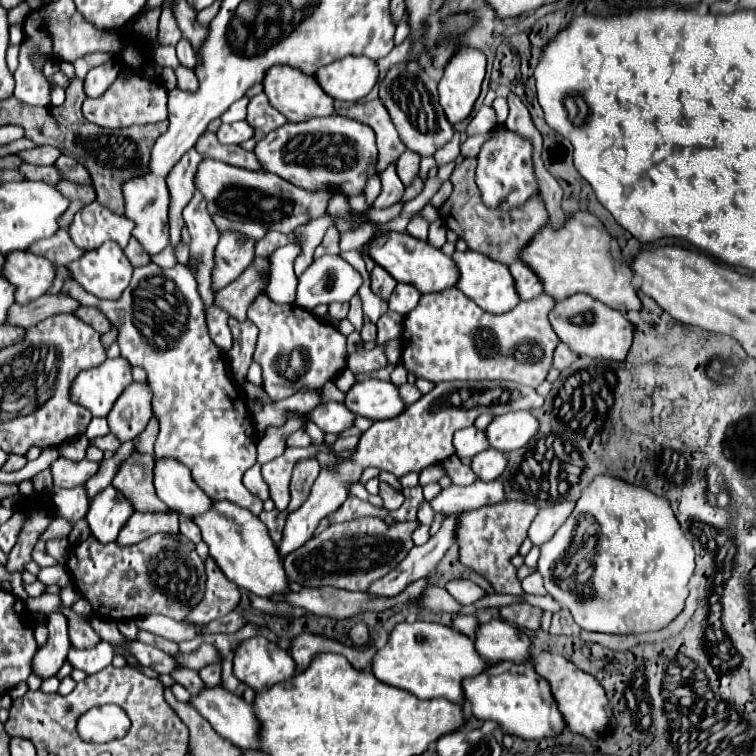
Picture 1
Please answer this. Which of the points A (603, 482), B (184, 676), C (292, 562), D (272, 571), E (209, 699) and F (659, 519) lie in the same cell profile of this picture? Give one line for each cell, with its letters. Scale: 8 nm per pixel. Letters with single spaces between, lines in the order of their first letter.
A F
B
C
D
E

